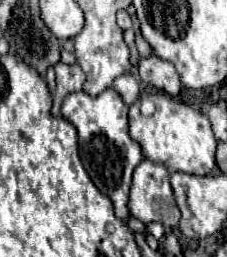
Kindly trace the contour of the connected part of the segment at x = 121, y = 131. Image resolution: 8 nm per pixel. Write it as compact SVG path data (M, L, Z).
M105 89L101 95L91 97L85 91L71 93L65 97L61 113L67 121L71 121L79 133L79 153L83 167L95 187L113 201L115 217L121 221L131 219L131 211L127 209L131 175L133 169L143 161L143 153L139 143L129 137L127 131L127 105L115 89Z

